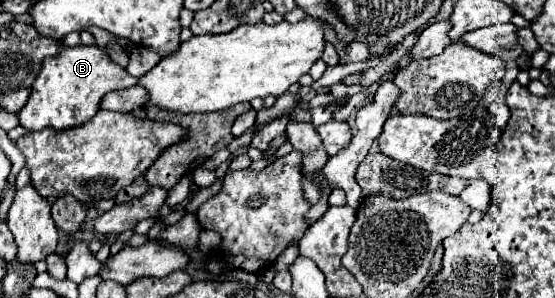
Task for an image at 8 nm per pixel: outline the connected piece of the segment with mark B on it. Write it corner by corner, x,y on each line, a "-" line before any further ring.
61,43
61,53
57,53
57,57
45,57
45,63
41,63
41,71
33,81
29,101
19,111
19,121
29,131
43,131
45,127
77,127
87,123
99,111
99,101
105,93
133,85
137,85
137,77
129,75
127,69
113,63
101,47
67,47

